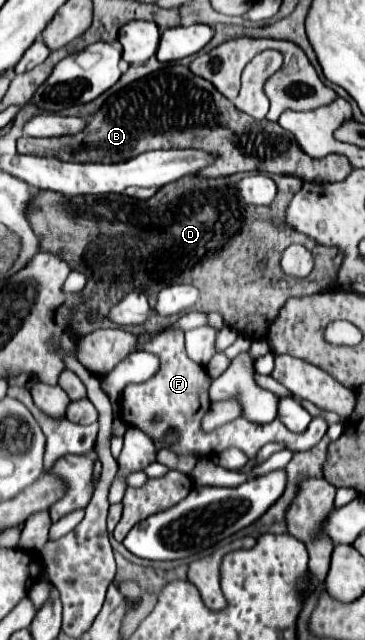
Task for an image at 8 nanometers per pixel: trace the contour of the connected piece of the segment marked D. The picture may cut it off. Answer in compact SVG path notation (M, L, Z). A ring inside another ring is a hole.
M187 176L183 180L177 180L177 182L171 182L171 184L165 184L163 188L157 190L157 194L149 200L137 200L137 198L129 198L125 194L103 194L103 196L75 196L75 198L69 198L69 196L59 196L59 192L47 192L47 190L37 190L35 192L35 200L31 200L31 208L27 208L27 218L29 218L29 224L33 228L33 232L39 236L39 250L43 252L51 252L59 258L63 258L73 270L77 272L83 272L87 276L87 284L85 288L81 290L81 304L75 308L73 316L71 316L71 328L75 328L75 332L79 332L79 336L85 336L97 328L115 328L117 324L109 322L107 320L107 312L111 306L115 306L127 292L143 292L147 294L149 298L149 304L151 308L155 308L155 302L157 302L157 294L159 290L163 290L165 286L171 286L171 284L191 284L199 290L199 300L197 304L193 306L195 310L199 312L219 312L223 316L223 320L227 320L227 326L231 326L235 332L239 332L241 336L247 336L251 340L259 340L267 334L267 328L275 322L275 316L279 314L279 308L283 308L283 304L291 298L291 296L309 296L309 294L315 294L315 292L323 292L327 290L327 284L331 284L331 280L335 280L335 272L339 270L339 260L343 260L343 252L339 252L339 248L321 248L319 244L313 244L313 240L307 240L307 236L299 236L299 232L295 232L293 228L287 228L287 224L283 224L283 210L287 210L287 204L291 202L291 198L297 194L297 190L301 188L301 180L295 178L295 176L271 176L277 184L277 198L275 198L275 204L269 204L267 208L245 208L243 202L239 198L235 198L235 176L227 176L227 178L203 178L203 176ZM289 244L303 244L305 248L309 248L315 256L315 268L313 272L307 276L307 278L293 278L293 276L287 276L283 270L281 270L281 254L283 250L289 246ZM83 304L87 304L91 310L95 310L97 314L101 314L101 320L99 322L85 322L83 324L83 316L85 316L85 308Z

